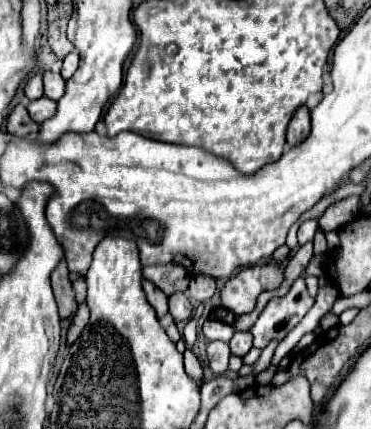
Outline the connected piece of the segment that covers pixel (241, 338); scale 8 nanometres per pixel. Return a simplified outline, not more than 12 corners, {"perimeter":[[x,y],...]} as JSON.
{"perimeter":[[234,331],[230,351],[244,357],[252,349],[248,331]]}

